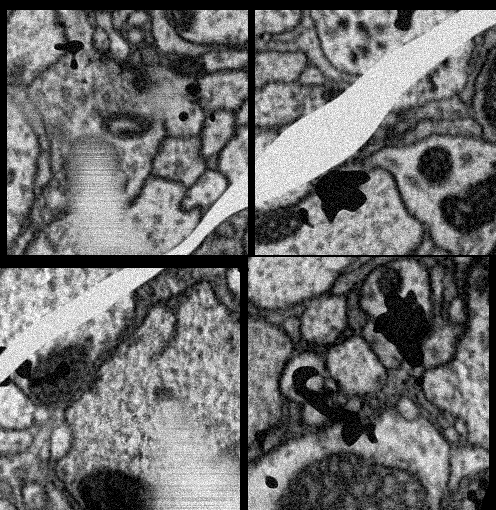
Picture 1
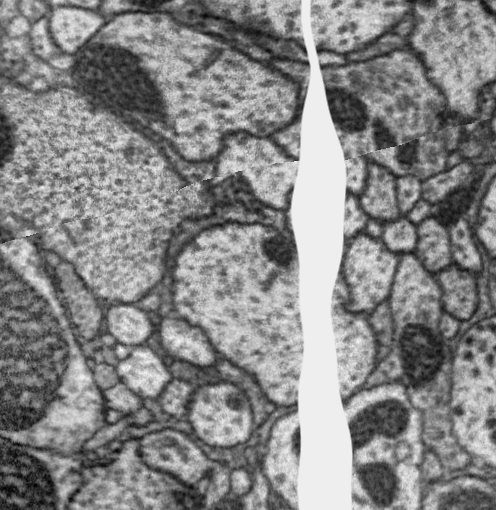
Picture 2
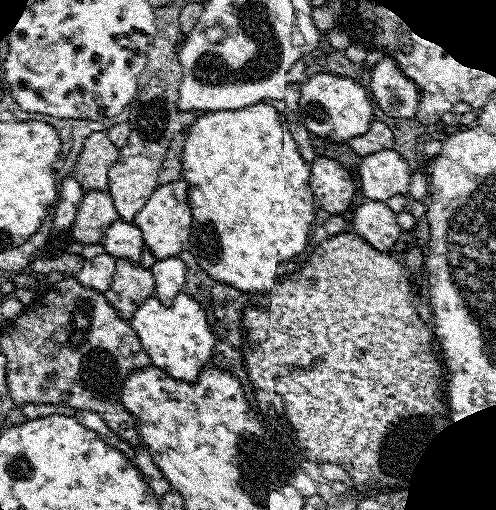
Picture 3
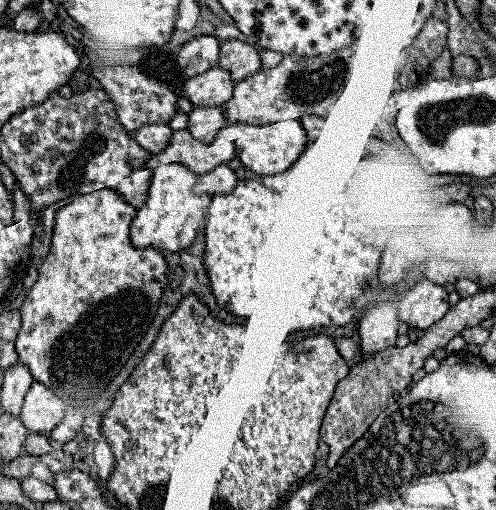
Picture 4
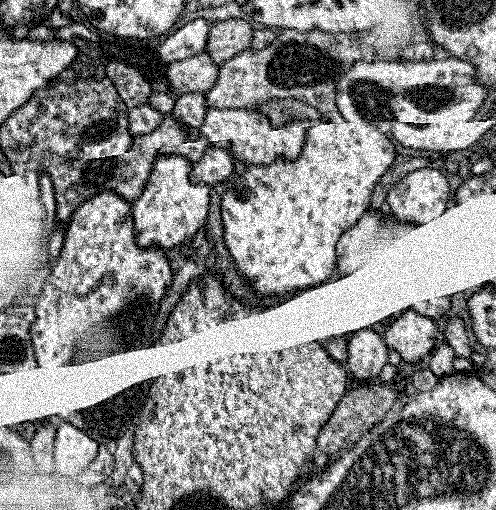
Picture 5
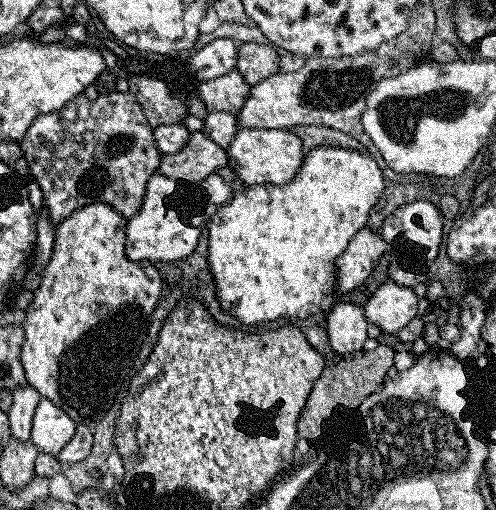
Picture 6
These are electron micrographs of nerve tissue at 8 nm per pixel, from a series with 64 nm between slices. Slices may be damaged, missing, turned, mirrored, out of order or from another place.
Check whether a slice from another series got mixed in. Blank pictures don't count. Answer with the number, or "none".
none

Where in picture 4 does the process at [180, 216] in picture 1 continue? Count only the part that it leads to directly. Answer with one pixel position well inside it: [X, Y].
[171, 220]

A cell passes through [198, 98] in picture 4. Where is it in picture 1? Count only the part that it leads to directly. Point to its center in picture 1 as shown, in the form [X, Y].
[227, 90]

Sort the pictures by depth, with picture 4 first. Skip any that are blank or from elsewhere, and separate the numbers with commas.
4, 6, 5, 2, 3, 1

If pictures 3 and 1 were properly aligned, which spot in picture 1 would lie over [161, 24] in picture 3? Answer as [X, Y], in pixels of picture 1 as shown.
[455, 104]

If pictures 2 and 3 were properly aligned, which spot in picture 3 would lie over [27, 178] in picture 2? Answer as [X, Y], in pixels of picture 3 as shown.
[394, 395]

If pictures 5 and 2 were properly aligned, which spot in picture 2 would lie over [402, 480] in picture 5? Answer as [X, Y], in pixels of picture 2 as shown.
[10, 335]

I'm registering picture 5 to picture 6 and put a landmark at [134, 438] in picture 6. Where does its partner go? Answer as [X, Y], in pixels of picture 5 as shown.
[153, 448]

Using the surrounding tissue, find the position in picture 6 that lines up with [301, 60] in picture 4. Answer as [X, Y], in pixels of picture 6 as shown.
[326, 62]

